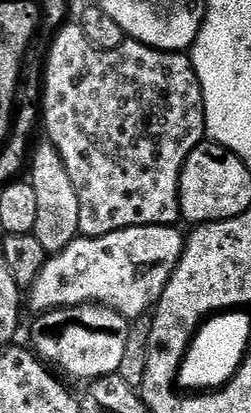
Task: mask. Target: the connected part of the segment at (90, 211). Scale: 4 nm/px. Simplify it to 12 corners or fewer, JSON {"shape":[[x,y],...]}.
{"shape":[[62,24],[43,128],[80,235],[176,225],[206,139],[185,52]]}

